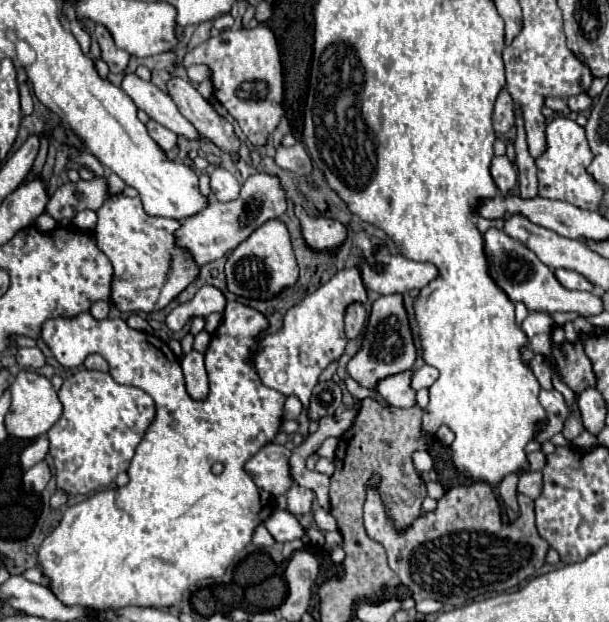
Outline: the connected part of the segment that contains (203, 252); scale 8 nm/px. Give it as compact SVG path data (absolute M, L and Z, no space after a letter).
M253 173L243 183L241 195L235 201L231 203L211 201L211 205L203 209L203 213L197 213L195 217L187 217L187 221L181 221L181 229L175 233L177 245L187 249L193 255L195 263L201 267L233 251L257 227L261 227L269 219L279 219L285 213L285 209L287 209L287 195L279 177L267 173Z

